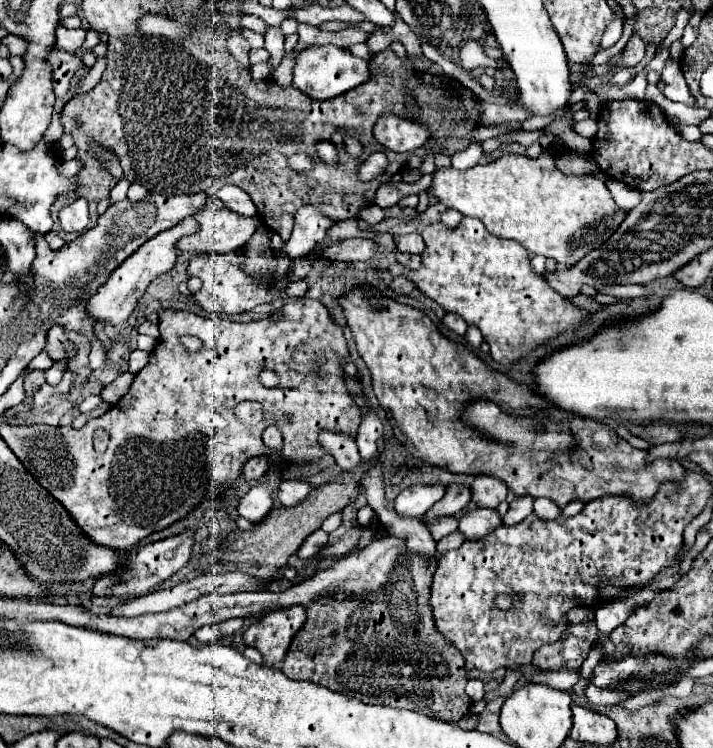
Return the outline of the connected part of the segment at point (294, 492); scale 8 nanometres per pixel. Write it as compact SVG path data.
M286 479L278 487L278 499L280 499L282 505L296 505L302 499L306 499L310 489L312 489L310 483L296 481L296 479Z

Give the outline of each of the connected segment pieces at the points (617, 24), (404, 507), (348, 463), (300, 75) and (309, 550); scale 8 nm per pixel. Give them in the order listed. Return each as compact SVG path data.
M614 11L614 21L606 27L606 33L602 35L602 41L600 41L600 49L608 49L612 47L620 37L622 37L622 29L624 29L624 13L622 11Z
M434 483L434 485L414 485L404 489L396 497L396 511L400 515L408 517L418 517L422 519L426 511L444 497L446 485L444 483Z
M320 433L318 445L322 445L322 449L326 449L326 453L332 455L344 471L354 469L360 463L358 445L356 441L350 441L350 437L342 437L340 433Z
M320 45L320 47L306 47L304 51L300 51L300 55L296 57L296 67L294 67L294 87L298 91L302 91L304 95L308 95L310 99L318 99L318 101L326 101L332 97L338 97L362 83L366 83L372 77L370 73L370 65L368 61L354 57L348 49L336 47L336 45Z
M318 529L318 531L314 531L304 543L302 543L302 547L298 549L298 557L300 559L310 559L310 557L314 557L324 545L328 543L328 535L322 531L322 529Z

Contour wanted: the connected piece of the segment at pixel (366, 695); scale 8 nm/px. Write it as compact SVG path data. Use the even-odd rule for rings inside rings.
M402 553L398 557L396 567L390 571L386 585L378 595L370 595L370 599L346 597L344 601L330 601L326 605L310 603L308 605L308 621L292 639L292 645L282 661L282 671L286 677L296 681L312 681L322 687L330 687L346 697L360 699L364 703L388 705L388 707L406 707L434 719L456 723L460 717L468 713L470 697L464 693L466 663L462 653L454 643L446 641L442 633L434 627L432 609L430 609L430 585L432 575L436 571L438 557L418 557L418 553Z

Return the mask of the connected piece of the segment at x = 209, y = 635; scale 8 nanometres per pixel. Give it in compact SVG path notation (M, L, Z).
M206 625L206 627L194 631L194 639L200 641L200 643L218 643L222 637L220 637L220 633L214 629L214 625Z

